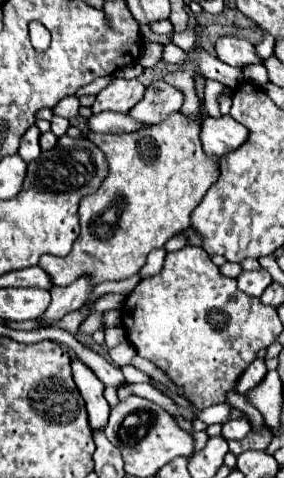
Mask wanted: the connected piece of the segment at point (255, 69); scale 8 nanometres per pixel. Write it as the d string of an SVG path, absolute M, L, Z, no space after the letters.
M262 63L248 65L242 69L242 73L244 73L244 79L248 83L256 83L256 87L264 87L268 83L268 73L266 73L266 67Z

